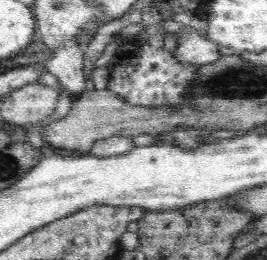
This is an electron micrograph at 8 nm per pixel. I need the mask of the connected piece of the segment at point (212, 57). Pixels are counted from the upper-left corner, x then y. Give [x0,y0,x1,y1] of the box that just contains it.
[173,27,221,66]

